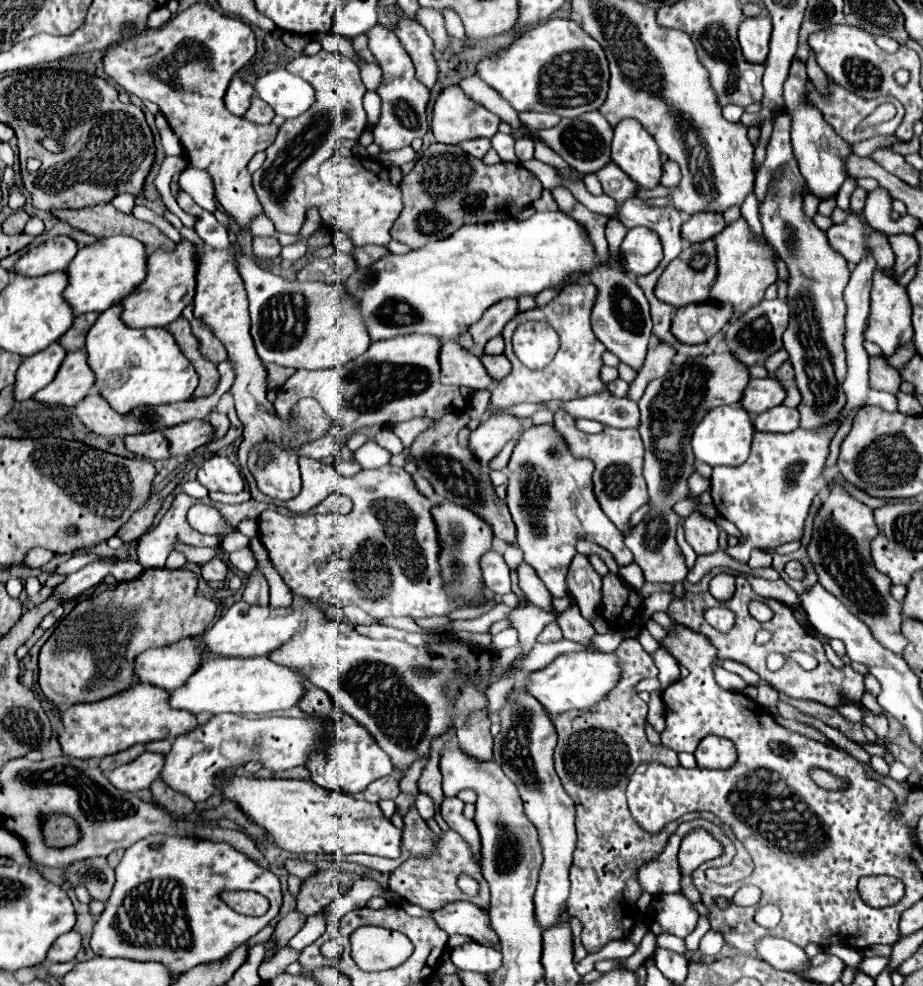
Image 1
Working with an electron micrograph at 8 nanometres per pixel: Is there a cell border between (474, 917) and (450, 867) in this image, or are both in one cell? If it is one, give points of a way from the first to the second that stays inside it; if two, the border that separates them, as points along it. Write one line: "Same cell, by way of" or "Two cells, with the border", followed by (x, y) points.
Two cells, with the border (429, 913), (436, 912), (448, 903), (459, 900), (471, 901), (474, 905), (488, 911)

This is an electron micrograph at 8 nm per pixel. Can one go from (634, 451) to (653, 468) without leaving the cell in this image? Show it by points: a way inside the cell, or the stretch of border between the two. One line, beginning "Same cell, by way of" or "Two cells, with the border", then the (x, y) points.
Two cells, with the border (638, 430), (640, 432), (641, 440), (643, 441), (645, 447), (645, 463), (643, 476), (648, 486), (649, 504)

